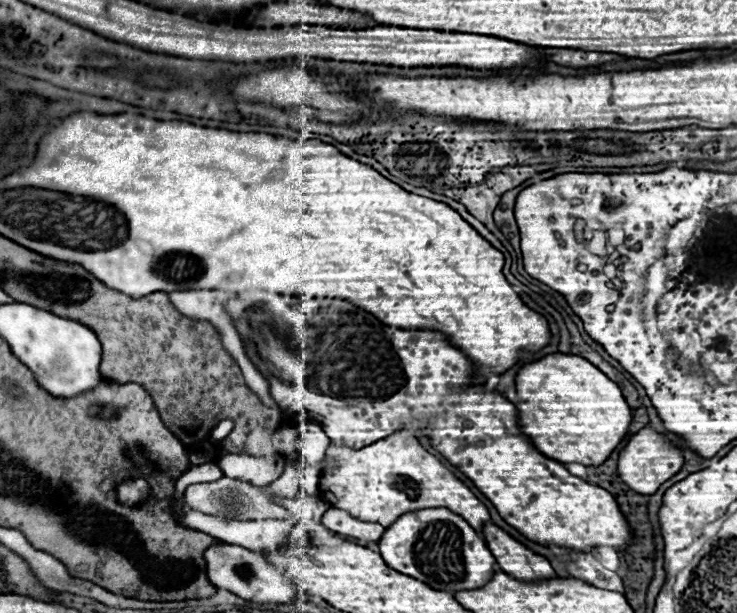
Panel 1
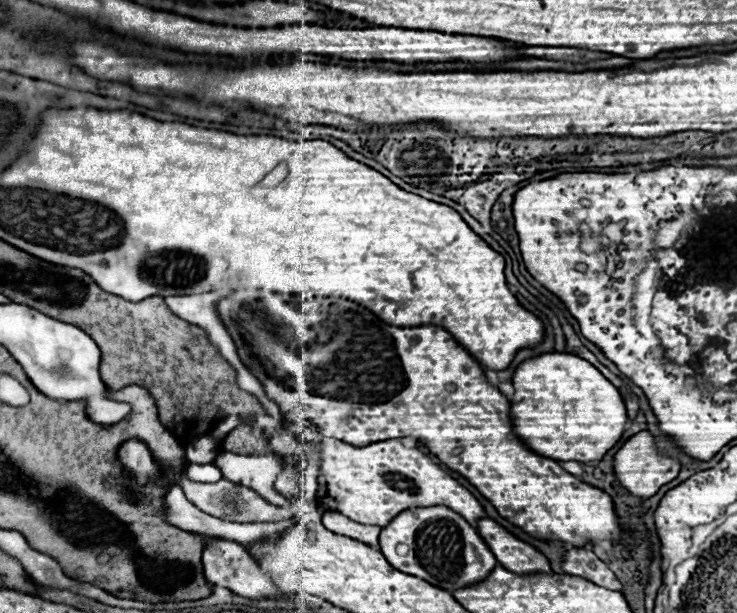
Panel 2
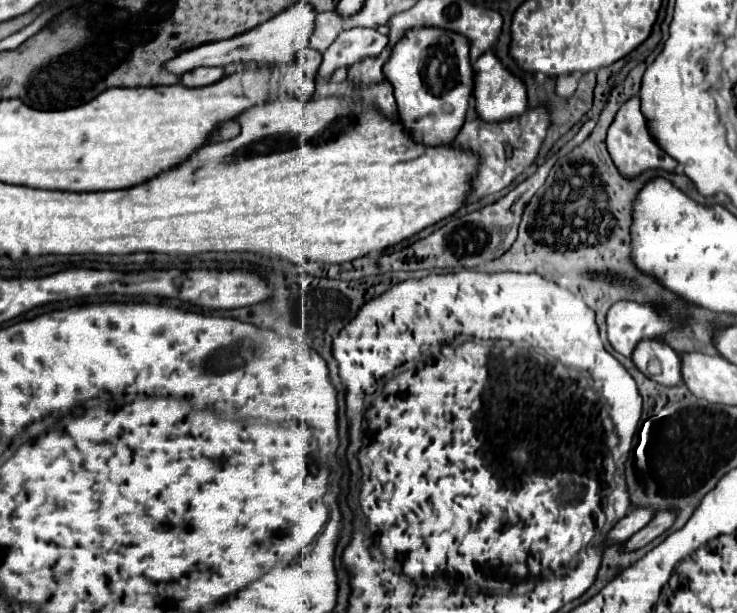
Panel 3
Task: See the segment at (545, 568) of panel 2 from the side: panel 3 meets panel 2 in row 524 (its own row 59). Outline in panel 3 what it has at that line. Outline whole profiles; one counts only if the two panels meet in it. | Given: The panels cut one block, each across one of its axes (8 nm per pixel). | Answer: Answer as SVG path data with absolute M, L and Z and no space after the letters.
M486 52L484 56L480 56L480 60L474 62L474 74L476 74L474 98L476 98L476 112L480 118L494 122L524 114L524 110L528 108L526 84L500 62L496 52Z

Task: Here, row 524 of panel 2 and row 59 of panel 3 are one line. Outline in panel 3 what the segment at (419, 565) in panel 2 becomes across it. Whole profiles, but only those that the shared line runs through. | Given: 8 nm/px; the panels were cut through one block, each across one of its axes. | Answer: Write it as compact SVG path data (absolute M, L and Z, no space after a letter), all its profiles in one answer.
M410 28L392 48L388 64L384 64L384 76L394 86L400 120L416 134L418 142L434 146L454 142L470 108L474 84L464 36L442 28Z

